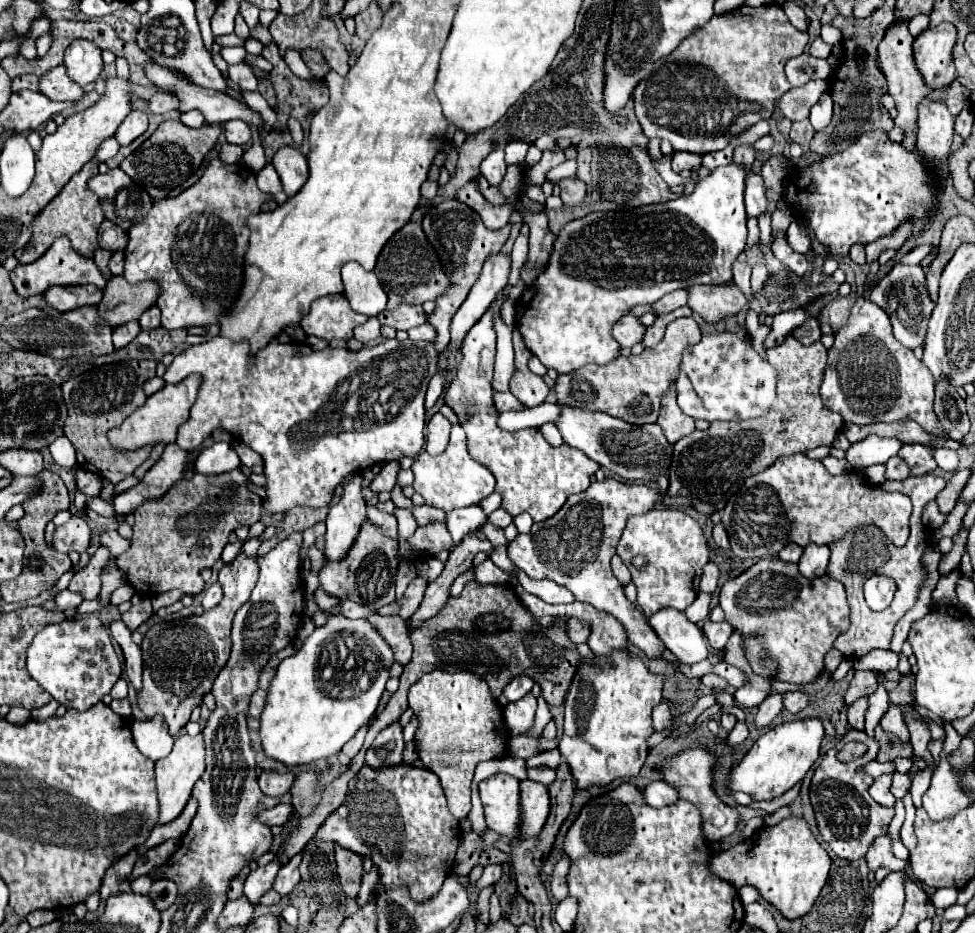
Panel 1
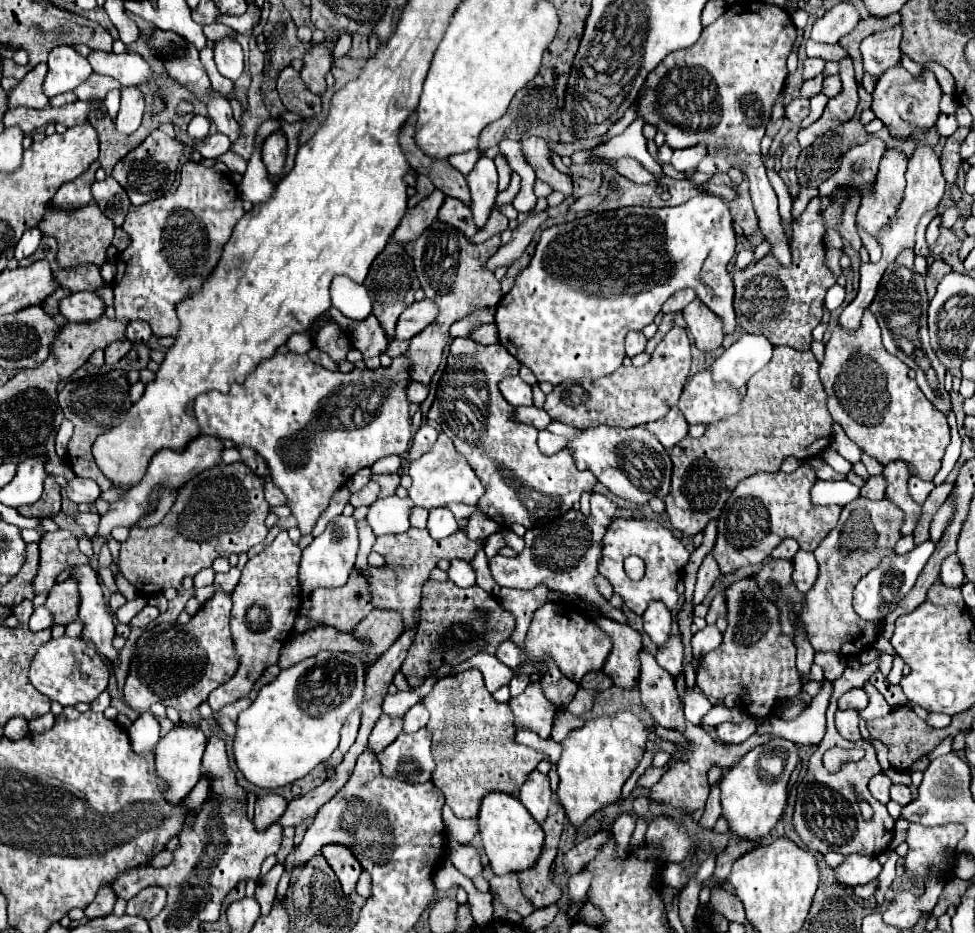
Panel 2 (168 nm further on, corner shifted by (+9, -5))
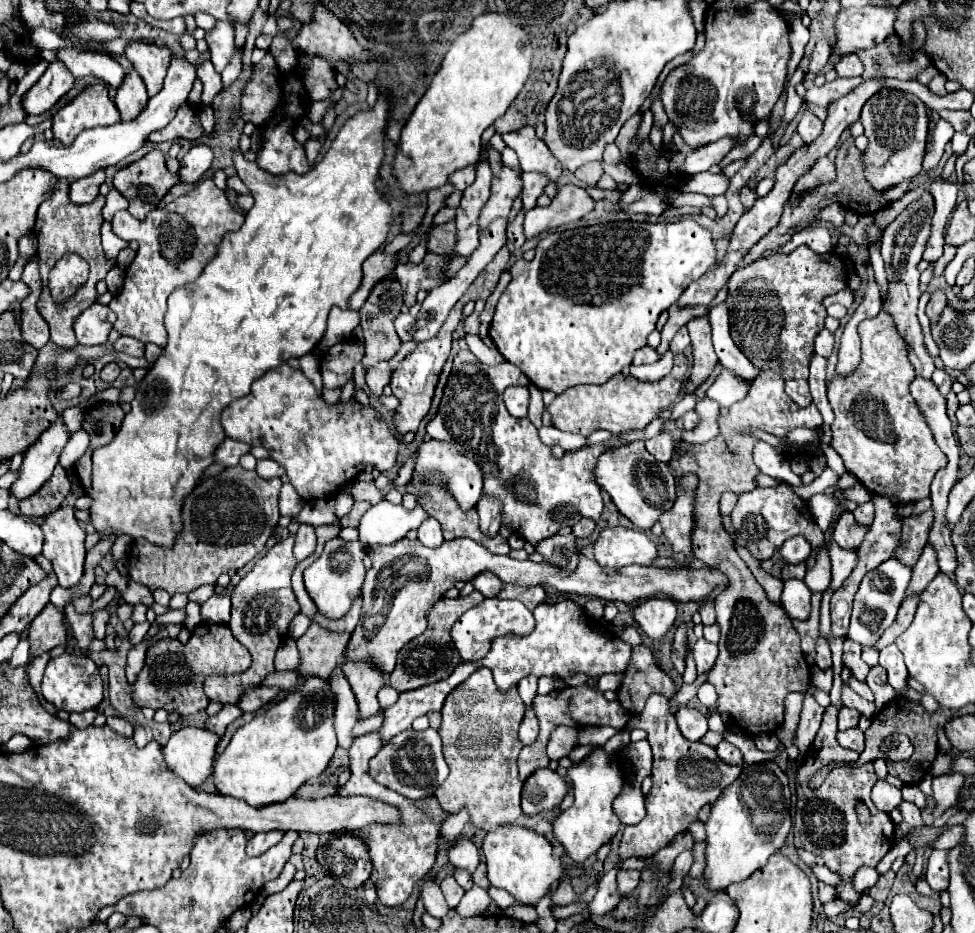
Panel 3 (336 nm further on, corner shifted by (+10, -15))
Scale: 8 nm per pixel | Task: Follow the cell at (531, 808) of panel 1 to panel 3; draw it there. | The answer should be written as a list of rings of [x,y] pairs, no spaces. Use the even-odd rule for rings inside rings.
[[[536,770],[522,790],[522,810],[526,816],[538,816],[554,810],[566,796],[566,782],[554,770]]]

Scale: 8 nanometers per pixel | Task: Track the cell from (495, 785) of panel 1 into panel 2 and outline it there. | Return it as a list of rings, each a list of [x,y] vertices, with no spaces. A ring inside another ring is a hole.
[[[491,792],[483,798],[479,812],[479,834],[483,838],[483,850],[489,858],[489,866],[497,876],[533,868],[545,842],[543,828],[525,810],[525,806],[515,796],[503,792]]]

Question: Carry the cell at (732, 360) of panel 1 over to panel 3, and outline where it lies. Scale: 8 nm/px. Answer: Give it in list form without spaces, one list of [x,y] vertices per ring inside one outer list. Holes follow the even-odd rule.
[[[694,410],[688,412],[684,418],[678,420],[678,426],[684,428],[684,430],[694,430],[698,424],[700,424],[700,416],[698,416],[698,412],[694,412]]]

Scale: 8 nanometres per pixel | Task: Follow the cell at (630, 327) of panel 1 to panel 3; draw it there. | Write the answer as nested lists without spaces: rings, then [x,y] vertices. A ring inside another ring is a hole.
[[[642,346],[642,348],[634,354],[632,364],[634,364],[634,366],[638,366],[638,364],[650,364],[650,362],[656,362],[658,358],[660,358],[660,356],[656,354],[654,348],[650,348],[650,346]]]

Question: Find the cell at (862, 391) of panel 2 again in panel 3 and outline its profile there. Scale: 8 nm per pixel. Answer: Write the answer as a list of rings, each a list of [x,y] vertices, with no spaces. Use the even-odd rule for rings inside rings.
[[[880,312],[874,318],[868,318],[860,326],[862,334],[862,362],[852,372],[852,376],[834,374],[832,382],[828,384],[828,400],[836,414],[832,422],[832,448],[842,456],[844,466],[852,472],[870,492],[888,496],[896,504],[922,500],[930,496],[930,484],[940,468],[948,462],[944,452],[934,440],[934,434],[916,404],[910,396],[910,382],[916,378],[914,368],[908,364],[904,356],[904,344],[900,344],[900,336],[896,336],[896,328],[892,328],[892,320]]]

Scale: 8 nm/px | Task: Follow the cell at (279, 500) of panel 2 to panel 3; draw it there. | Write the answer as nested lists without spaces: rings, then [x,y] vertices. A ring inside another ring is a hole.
[[[284,484],[280,490],[280,516],[290,516],[294,518],[300,510],[302,510],[304,502],[300,500],[300,496],[296,496],[296,490],[290,484]]]

